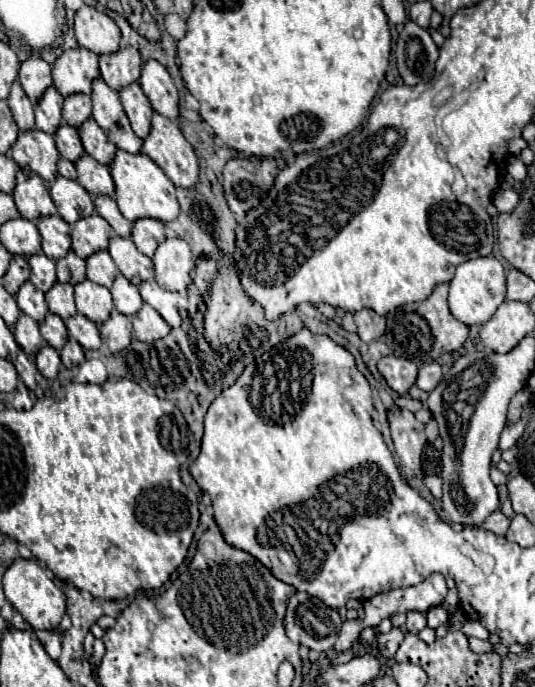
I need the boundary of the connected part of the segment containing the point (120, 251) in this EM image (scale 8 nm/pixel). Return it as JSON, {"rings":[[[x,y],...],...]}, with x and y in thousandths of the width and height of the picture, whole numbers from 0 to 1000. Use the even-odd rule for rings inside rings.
{"rings":[[[211,341],[204,346],[204,370],[222,390],[222,396],[245,410],[245,413],[264,413],[267,408],[286,405],[286,381],[271,370],[264,370],[245,346],[226,346]]]}

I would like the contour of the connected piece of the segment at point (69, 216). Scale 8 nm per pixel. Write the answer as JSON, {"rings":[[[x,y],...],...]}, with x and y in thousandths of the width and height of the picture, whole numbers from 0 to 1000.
{"rings":[[[107,256],[92,268],[92,279],[110,306],[110,314],[118,314],[118,320],[125,320],[129,326],[174,311],[174,291],[144,262]]]}

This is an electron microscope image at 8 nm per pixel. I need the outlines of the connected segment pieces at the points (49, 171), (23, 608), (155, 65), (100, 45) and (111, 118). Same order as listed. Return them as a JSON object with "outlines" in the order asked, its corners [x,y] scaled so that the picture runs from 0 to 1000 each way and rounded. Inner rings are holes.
{"outlines":[[[[50,189],[36,192],[32,207],[21,213],[21,230],[39,245],[58,245],[84,265],[95,265],[107,256],[107,233],[110,221],[103,215],[103,204],[95,195],[80,189]]],[[[28,812],[6,836],[6,856],[9,856],[13,873],[36,888],[36,894],[65,917],[103,914],[121,894],[121,868],[114,862],[114,856],[107,856],[99,850],[99,844],[88,841],[88,833],[73,824],[73,818],[65,812]]],[[[293,87],[267,90],[256,119],[279,143],[286,160],[316,175],[327,175],[335,169],[335,134],[305,93],[297,93]]],[[[155,6],[140,17],[140,55],[148,67],[178,79],[207,79],[222,70],[226,47],[196,17]]],[[[193,114],[174,116],[170,146],[174,146],[174,172],[196,189],[204,204],[234,221],[245,224],[260,221],[267,204],[249,195],[234,160],[226,154],[222,137],[211,128],[204,128]]]]}

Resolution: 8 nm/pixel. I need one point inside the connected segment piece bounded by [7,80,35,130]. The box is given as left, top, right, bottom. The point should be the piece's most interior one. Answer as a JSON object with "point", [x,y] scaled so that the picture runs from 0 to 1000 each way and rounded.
{"point":[37,153]}

